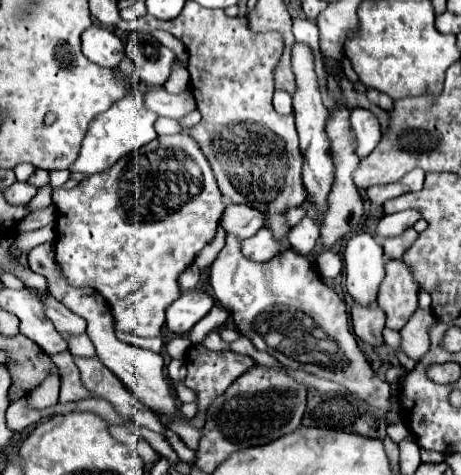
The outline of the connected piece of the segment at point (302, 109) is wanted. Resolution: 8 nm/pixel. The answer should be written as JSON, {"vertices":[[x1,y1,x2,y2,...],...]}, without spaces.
{"vertices":[[295,41,291,47,291,69,295,75,295,93,293,93,293,113,297,121,297,131,301,139,301,151,303,151,303,181,307,187,307,193,311,199,319,205,323,211,327,205,327,195,333,183,333,159,329,155,329,141,325,133,325,123,327,123,327,109,321,101,321,91,317,83,317,73,315,73,315,59,313,51,309,45]]}

